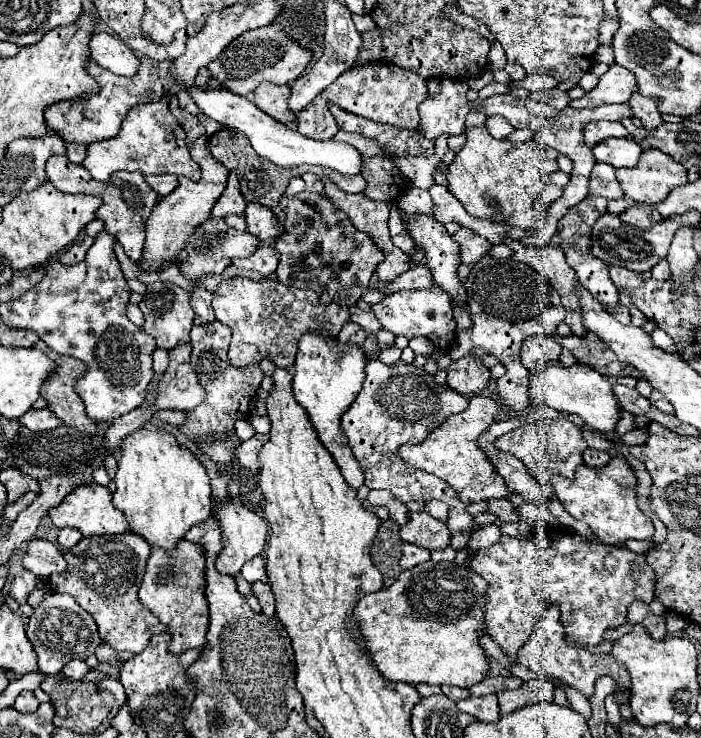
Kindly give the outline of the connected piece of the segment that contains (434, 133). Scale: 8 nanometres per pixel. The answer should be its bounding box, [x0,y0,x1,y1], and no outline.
[418,83,468,143]

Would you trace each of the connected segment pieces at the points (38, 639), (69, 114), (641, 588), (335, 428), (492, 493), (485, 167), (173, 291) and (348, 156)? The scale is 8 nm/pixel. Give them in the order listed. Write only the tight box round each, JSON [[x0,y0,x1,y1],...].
[[26,593,102,675],[46,57,164,143],[470,527,656,661],[292,331,368,489],[400,395,516,503],[448,127,558,229],[140,281,194,351],[186,85,362,175]]

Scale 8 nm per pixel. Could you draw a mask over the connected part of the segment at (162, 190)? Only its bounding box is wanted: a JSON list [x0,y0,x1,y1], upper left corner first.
[144,175,178,197]

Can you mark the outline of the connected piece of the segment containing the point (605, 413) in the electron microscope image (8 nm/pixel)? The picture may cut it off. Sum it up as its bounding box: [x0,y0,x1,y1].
[528,361,620,431]

